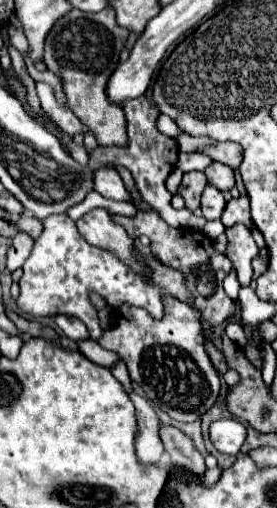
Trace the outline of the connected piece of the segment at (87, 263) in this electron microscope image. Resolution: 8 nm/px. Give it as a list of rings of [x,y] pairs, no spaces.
[[[53,215],[51,219],[45,219],[43,225],[45,225],[45,229],[43,229],[41,237],[35,239],[33,253],[25,261],[23,277],[19,281],[21,295],[17,299],[17,305],[27,315],[77,317],[87,325],[91,339],[99,339],[101,327],[97,321],[97,307],[89,299],[91,291],[95,291],[99,297],[103,297],[105,303],[111,307],[121,307],[121,305],[141,307],[157,321],[163,319],[163,315],[165,315],[165,307],[163,307],[165,295],[171,295],[195,309],[193,293],[187,289],[181,271],[159,263],[153,257],[153,253],[143,253],[139,245],[137,245],[137,257],[149,269],[149,277],[135,273],[115,253],[87,243],[83,239],[83,235],[79,233],[75,221],[67,215]]]

